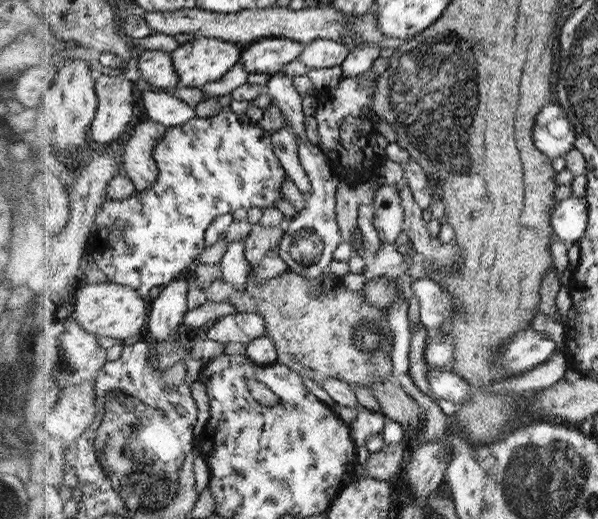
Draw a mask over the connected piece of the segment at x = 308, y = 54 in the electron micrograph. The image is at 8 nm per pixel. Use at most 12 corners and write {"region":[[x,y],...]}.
{"region":[[341,41],[304,44],[299,59],[310,70],[340,66],[349,52]]}

